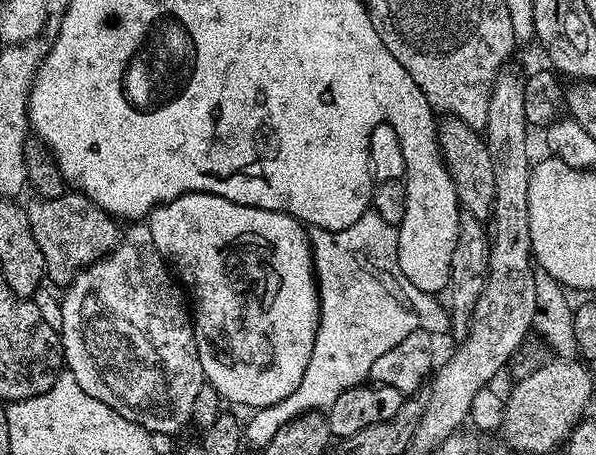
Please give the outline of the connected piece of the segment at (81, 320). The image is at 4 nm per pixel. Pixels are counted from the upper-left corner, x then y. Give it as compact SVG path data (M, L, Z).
M139 220L128 226L131 227L122 231L119 241L115 243L115 249L110 250L107 257L98 258L91 266L84 266L79 271L78 276L68 282L62 291L61 324L58 329L61 331L63 340L63 361L66 369L74 376L75 382L81 384L83 391L89 396L93 396L93 400L101 400L101 404L109 404L109 408L118 410L119 413L129 420L133 420L137 425L144 426L147 433L152 436L179 434L187 425L192 425L194 400L197 397L198 389L205 383L201 360L197 356L193 314L189 309L188 299L185 297L180 283L173 277L172 271L161 256L161 252L157 252L157 244L153 244L153 232L149 232L147 222Z

